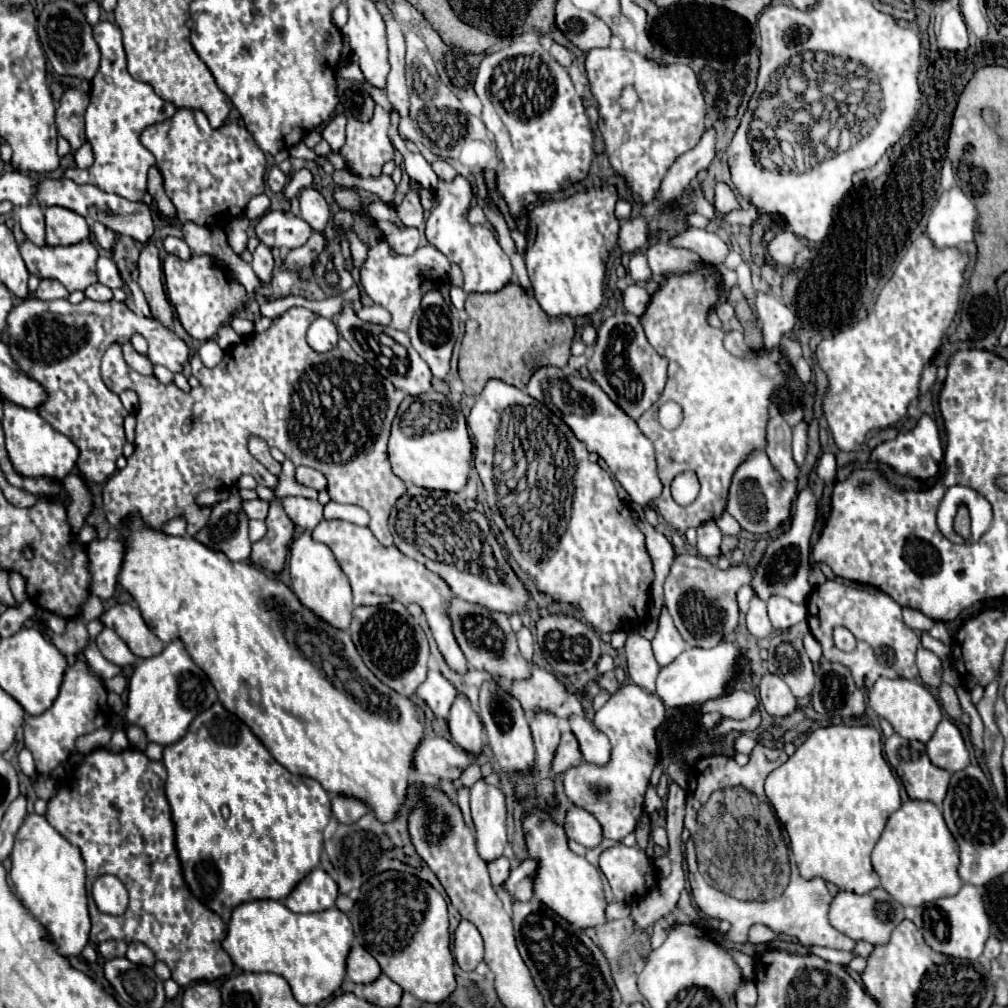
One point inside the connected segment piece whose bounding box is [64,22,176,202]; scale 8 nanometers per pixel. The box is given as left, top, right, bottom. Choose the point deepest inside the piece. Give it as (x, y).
(120, 108)

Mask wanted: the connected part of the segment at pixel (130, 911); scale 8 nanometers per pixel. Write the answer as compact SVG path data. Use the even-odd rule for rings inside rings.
M98 748L84 756L82 764L72 772L74 780L66 780L58 794L48 802L46 820L74 846L80 848L82 858L86 862L86 890L90 894L92 884L98 876L112 874L122 880L130 894L128 908L122 916L104 916L98 910L96 902L90 898L90 918L92 918L92 932L90 940L94 944L104 940L124 940L140 942L148 946L160 962L164 962L172 970L172 980L186 988L194 982L214 982L218 978L228 976L234 970L234 962L222 948L222 940L226 938L226 922L202 906L192 892L186 888L182 878L182 868L178 860L178 852L174 846L174 824L170 818L170 806L164 796L164 778L166 770L162 762L150 760L140 750L124 750L112 754L104 748Z

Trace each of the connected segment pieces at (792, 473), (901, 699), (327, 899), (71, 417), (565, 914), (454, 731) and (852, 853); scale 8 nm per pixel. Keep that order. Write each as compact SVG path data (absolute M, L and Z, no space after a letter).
M772 408L770 410L770 422L768 422L768 448L766 454L772 462L772 466L778 470L778 474L784 480L798 480L800 468L792 458L792 428L782 418L782 414Z
M880 678L868 696L868 704L870 708L880 716L886 718L892 728L896 730L896 734L900 734L902 738L908 740L918 740L918 742L928 742L932 738L932 734L936 732L938 722L942 720L942 710L940 704L936 702L936 698L916 680L906 680L906 678Z
M314 868L284 900L292 912L322 912L334 906L338 884L322 868Z
M28 296L18 304L8 316L8 334L10 334L10 352L14 360L20 364L22 372L48 390L48 400L38 408L38 414L58 432L66 434L78 448L78 470L88 482L104 482L108 476L116 472L116 460L122 456L122 446L126 444L122 422L126 418L126 410L112 390L106 388L100 376L100 360L106 348L114 342L124 344L132 338L132 334L144 334L148 343L147 356L154 365L166 366L172 372L182 372L184 364L190 358L190 350L182 338L178 338L172 330L168 330L162 322L146 316L138 316L126 308L124 302L108 300L108 302L94 302L82 300L80 304L70 304L68 300L38 300Z
M532 810L526 816L524 830L530 856L540 862L534 880L534 896L580 930L606 924L606 900L600 874L584 856L578 856L568 848L564 830L552 822L550 814L540 810Z
M458 694L456 702L450 710L448 724L450 724L450 734L452 734L454 744L464 748L472 756L480 756L482 724L480 724L480 718L476 716L476 712L472 710L470 702L462 694Z
M828 726L814 730L808 740L798 746L796 754L766 778L766 796L790 834L794 860L806 880L822 878L840 890L852 890L856 894L866 894L880 886L880 878L870 864L870 852L888 816L900 808L900 786L882 756L878 730L872 726Z

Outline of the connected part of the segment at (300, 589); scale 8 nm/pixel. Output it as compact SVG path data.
M310 532L298 536L290 546L290 576L292 576L292 590L300 598L302 606L308 606L318 618L324 618L330 626L338 630L348 630L352 620L352 590L348 578L340 570L334 554L328 546L314 542Z

